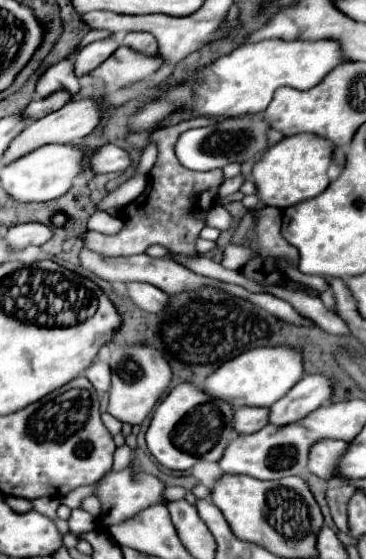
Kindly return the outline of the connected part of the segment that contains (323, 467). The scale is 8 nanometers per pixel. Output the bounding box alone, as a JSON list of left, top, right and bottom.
[309,440,347,482]

